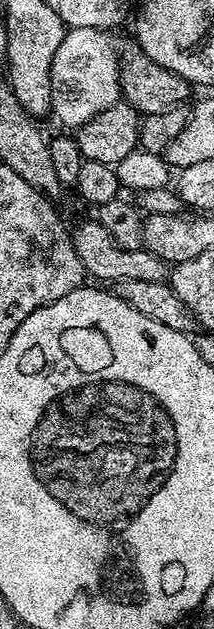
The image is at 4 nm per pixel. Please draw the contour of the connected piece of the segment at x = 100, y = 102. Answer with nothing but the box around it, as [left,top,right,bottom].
[51,28,121,128]

